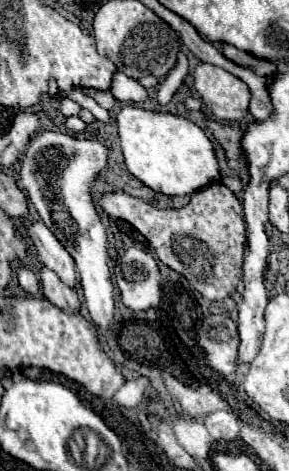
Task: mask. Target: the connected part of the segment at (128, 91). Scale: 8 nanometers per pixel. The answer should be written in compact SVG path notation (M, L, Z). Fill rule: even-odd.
M117 71L113 75L111 93L117 101L123 101L123 103L145 103L149 99L147 89L137 79L127 77L123 71Z

